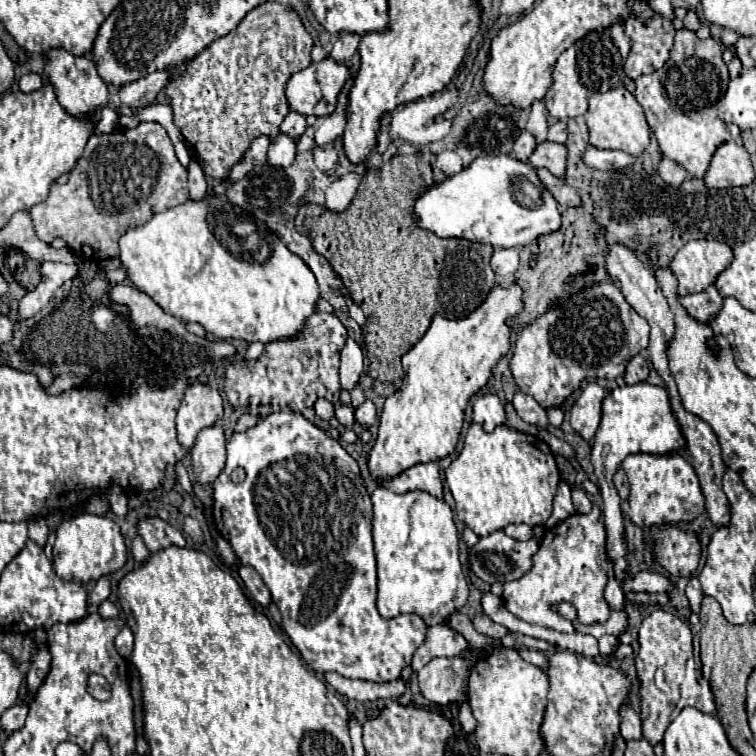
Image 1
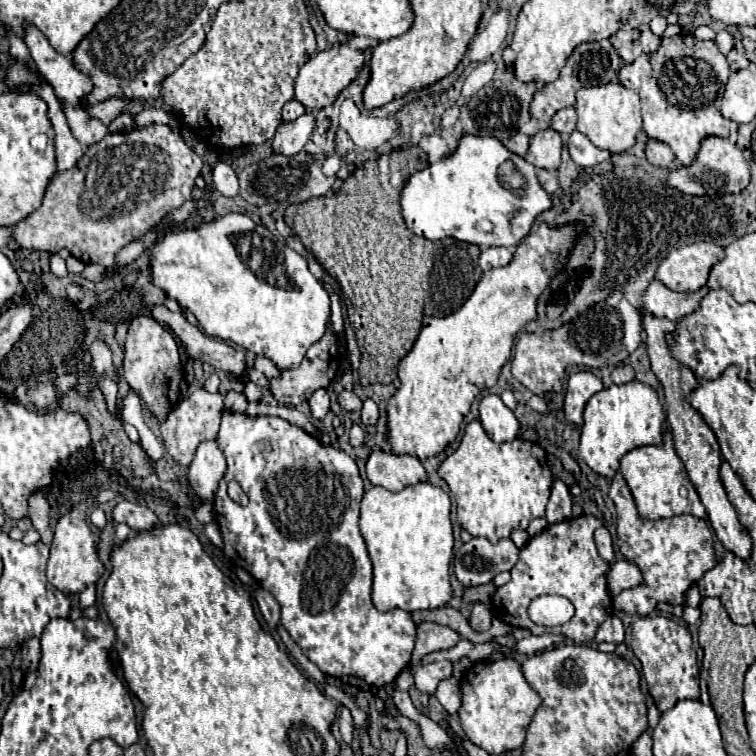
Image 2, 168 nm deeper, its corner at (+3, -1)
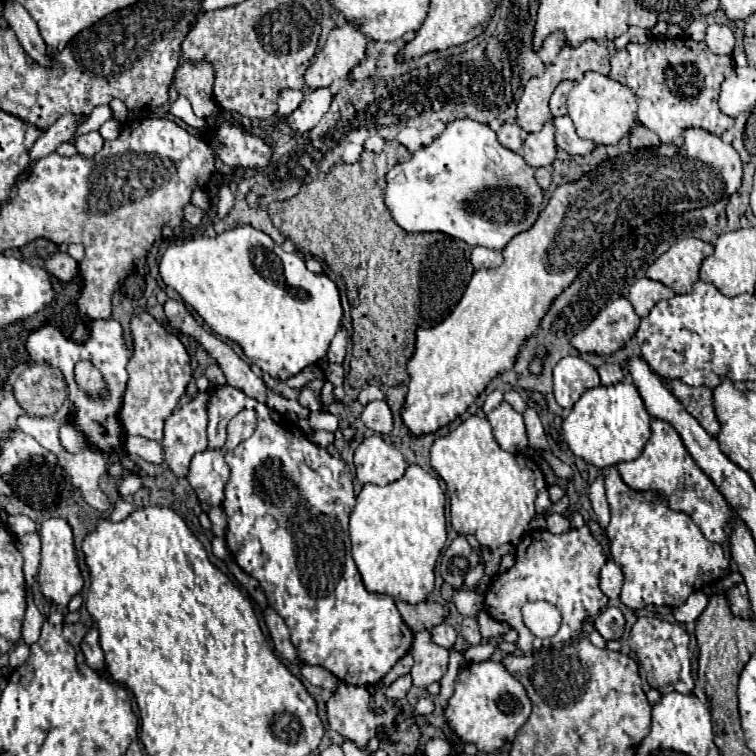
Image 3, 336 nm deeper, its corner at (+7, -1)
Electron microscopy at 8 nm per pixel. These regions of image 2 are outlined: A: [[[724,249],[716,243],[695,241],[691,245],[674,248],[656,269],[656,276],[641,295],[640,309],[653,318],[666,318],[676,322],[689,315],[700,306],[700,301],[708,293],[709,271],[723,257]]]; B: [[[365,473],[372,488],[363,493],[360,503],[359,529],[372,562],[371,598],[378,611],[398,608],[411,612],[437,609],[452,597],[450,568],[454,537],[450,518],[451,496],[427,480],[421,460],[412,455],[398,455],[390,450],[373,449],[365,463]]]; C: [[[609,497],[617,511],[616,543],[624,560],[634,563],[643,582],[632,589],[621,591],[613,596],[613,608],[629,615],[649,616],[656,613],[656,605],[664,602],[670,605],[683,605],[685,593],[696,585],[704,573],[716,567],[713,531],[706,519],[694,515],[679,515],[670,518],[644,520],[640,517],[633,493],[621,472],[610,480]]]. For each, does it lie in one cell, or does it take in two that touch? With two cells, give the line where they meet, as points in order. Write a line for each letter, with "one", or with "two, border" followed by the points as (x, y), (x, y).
A: two, border (654, 278), (657, 278), (673, 290), (682, 292), (694, 292), (700, 287), (706, 286)
B: two, border (427, 480), (407, 484), (397, 491), (389, 490), (379, 485), (372, 486)
C: one

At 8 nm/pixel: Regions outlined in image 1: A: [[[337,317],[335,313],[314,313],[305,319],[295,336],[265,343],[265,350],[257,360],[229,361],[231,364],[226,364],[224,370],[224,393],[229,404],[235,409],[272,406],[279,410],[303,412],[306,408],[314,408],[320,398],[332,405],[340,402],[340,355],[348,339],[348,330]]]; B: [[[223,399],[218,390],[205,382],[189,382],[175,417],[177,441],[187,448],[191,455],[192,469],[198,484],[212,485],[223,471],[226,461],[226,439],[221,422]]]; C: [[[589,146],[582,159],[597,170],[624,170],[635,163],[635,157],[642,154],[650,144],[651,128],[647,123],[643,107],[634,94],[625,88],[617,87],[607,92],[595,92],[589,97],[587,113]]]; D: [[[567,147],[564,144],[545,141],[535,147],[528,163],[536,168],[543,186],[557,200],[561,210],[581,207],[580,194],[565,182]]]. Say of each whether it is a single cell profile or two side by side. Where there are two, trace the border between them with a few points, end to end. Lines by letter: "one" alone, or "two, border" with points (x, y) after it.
A: one
B: two, border (220, 421), (218, 420), (207, 427), (203, 427), (194, 437), (189, 452)
C: two, border (590, 145), (599, 148), (620, 149), (635, 156)
D: two, border (536, 169), (545, 167), (554, 175), (563, 179)

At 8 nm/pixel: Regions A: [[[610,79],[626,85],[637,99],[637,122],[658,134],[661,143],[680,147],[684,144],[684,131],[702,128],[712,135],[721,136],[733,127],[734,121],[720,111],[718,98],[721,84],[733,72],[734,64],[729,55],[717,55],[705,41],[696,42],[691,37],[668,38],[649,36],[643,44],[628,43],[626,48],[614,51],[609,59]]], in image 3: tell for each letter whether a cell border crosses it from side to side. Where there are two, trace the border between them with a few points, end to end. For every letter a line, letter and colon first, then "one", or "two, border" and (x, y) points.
A: one

